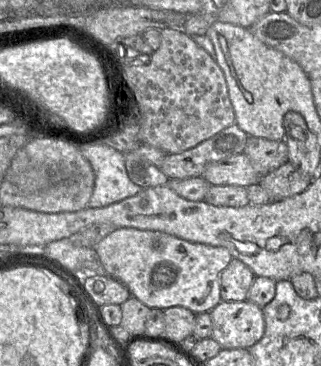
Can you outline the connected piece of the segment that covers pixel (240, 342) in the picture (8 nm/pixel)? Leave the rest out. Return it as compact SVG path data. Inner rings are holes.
M249 300L235 302L221 301L209 313L213 324L211 338L218 342L222 349L250 349L264 335L265 320L263 308Z

